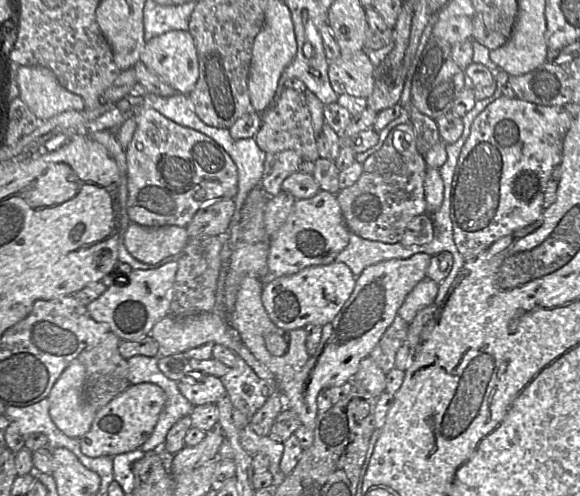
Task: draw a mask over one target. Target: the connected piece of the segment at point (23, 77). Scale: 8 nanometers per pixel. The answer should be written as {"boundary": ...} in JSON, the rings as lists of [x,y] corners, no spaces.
{"boundary":[[[19,66],[16,79],[19,98],[41,121],[67,110],[85,109],[82,97],[65,89],[49,68]]]}

